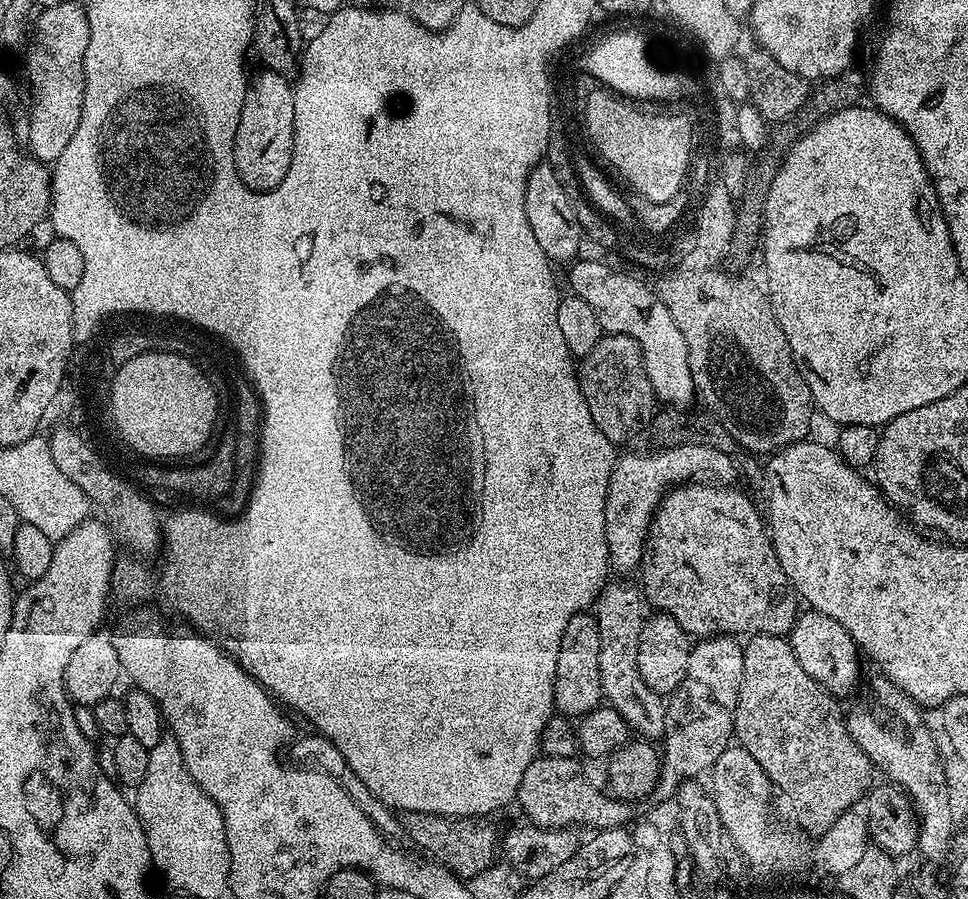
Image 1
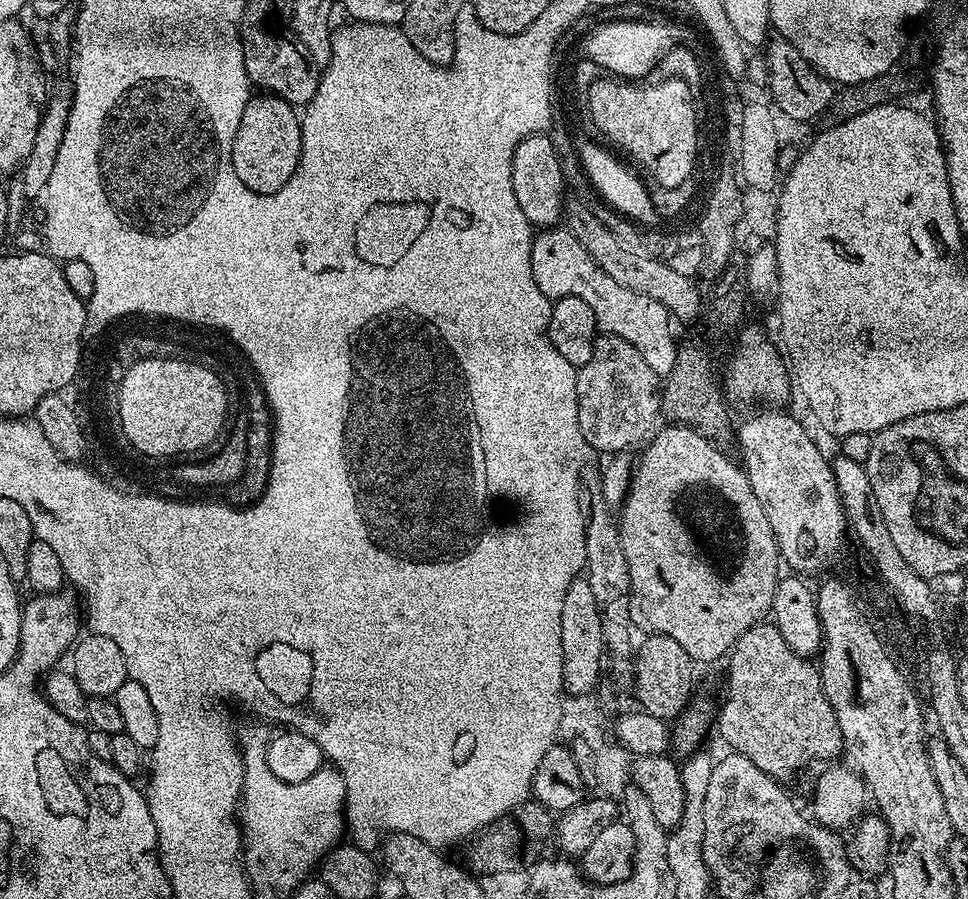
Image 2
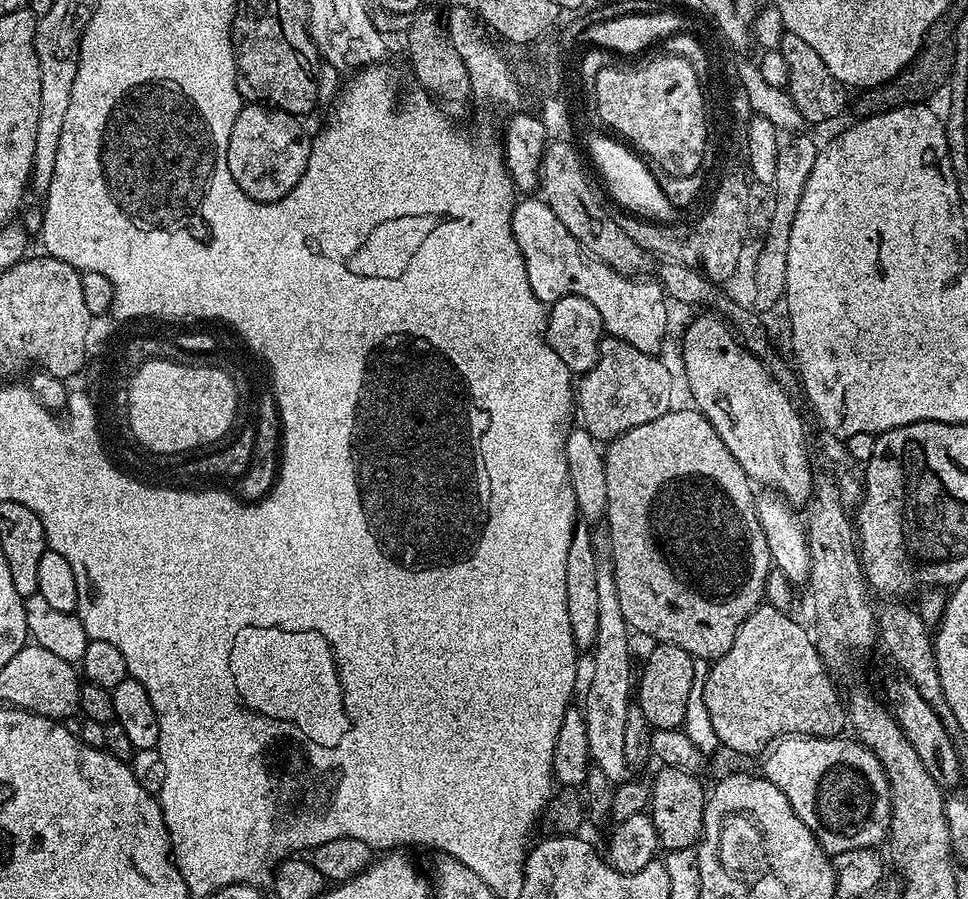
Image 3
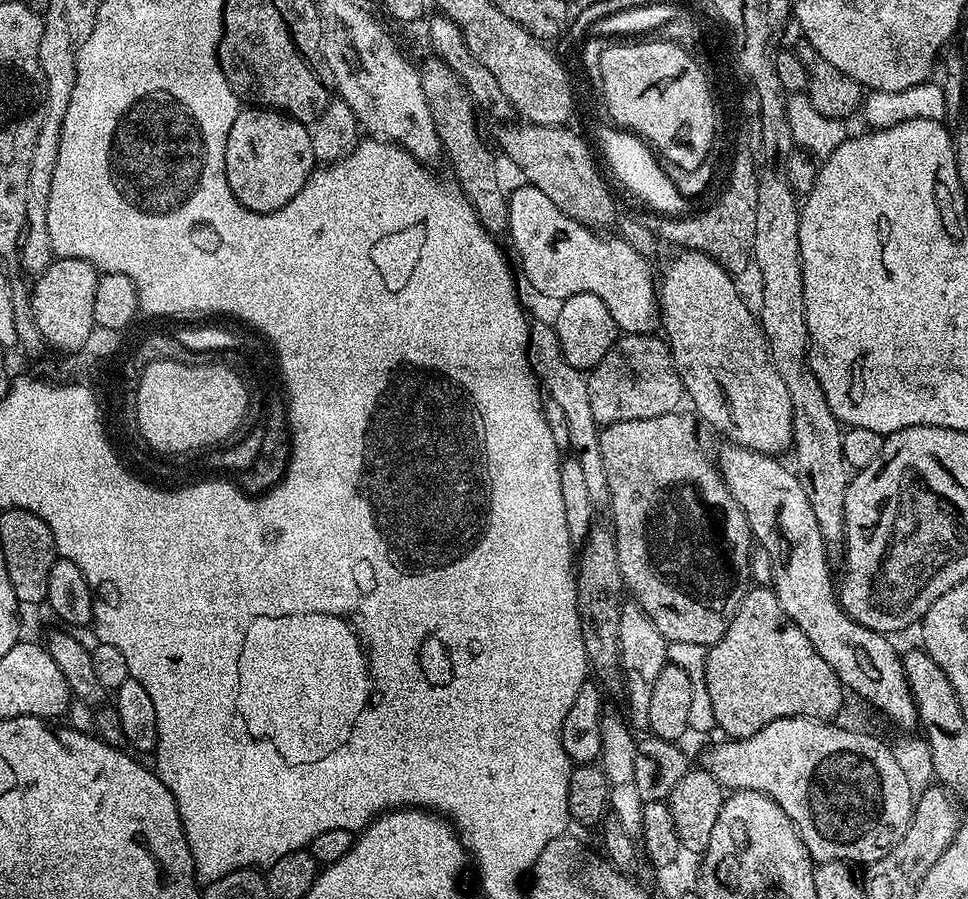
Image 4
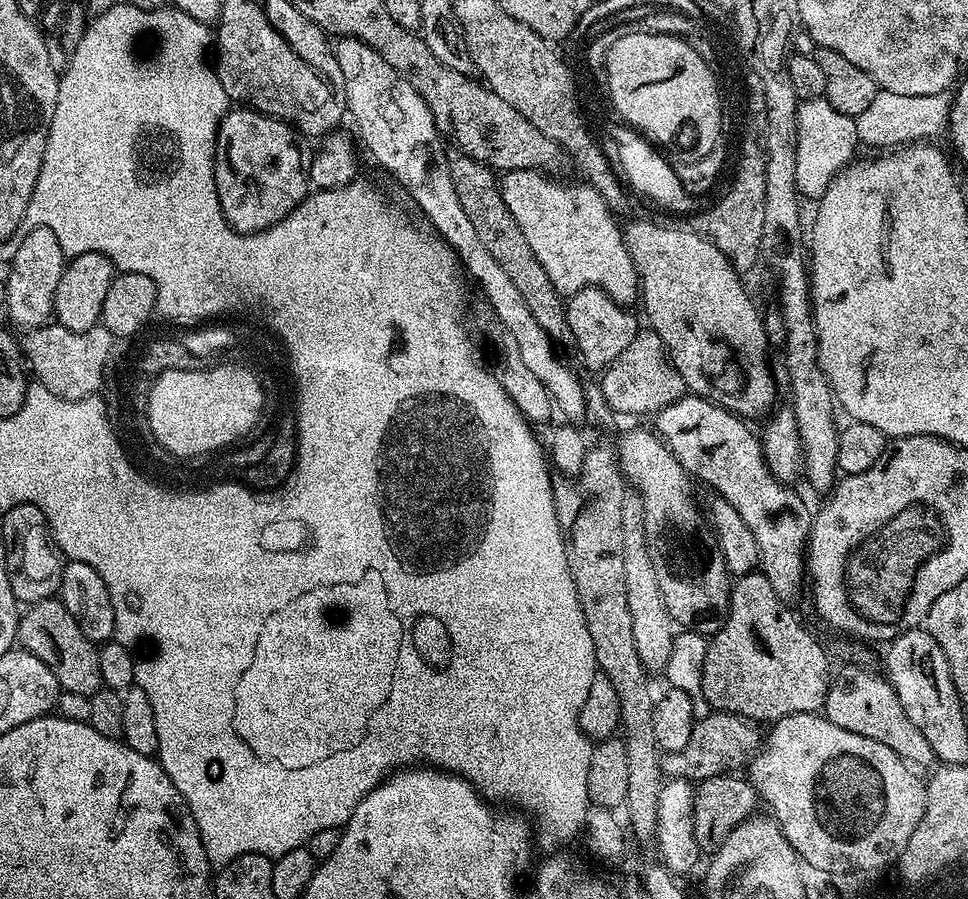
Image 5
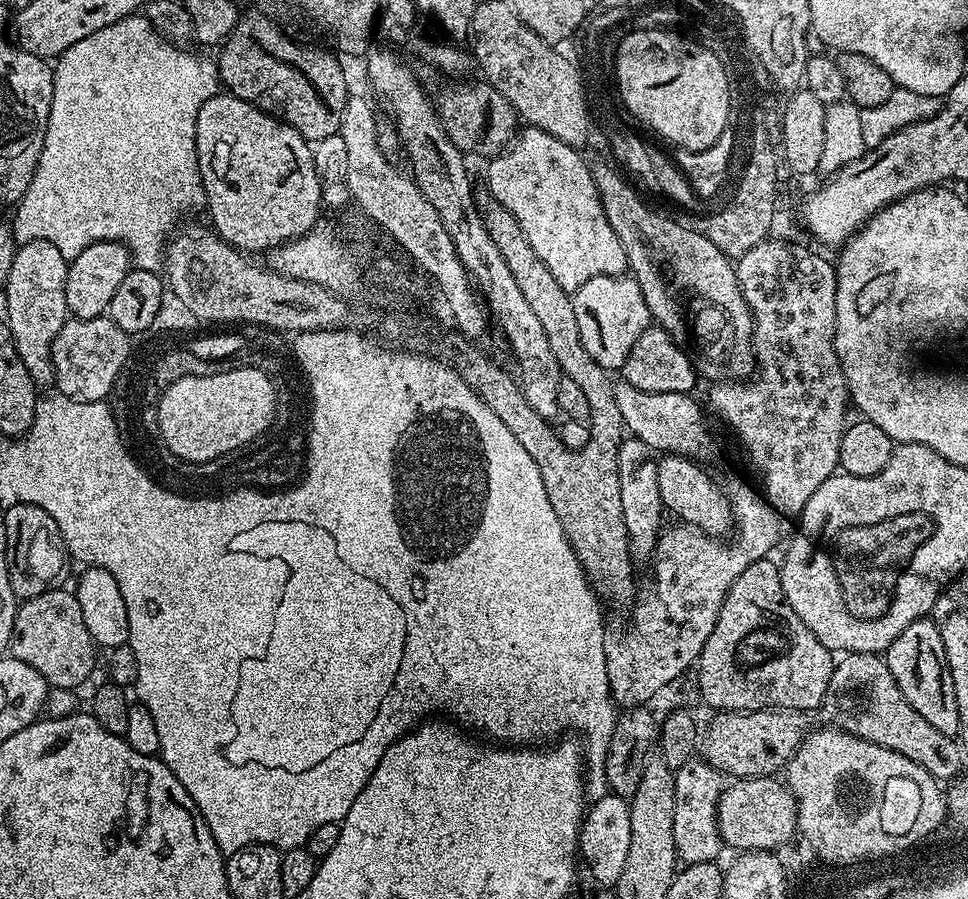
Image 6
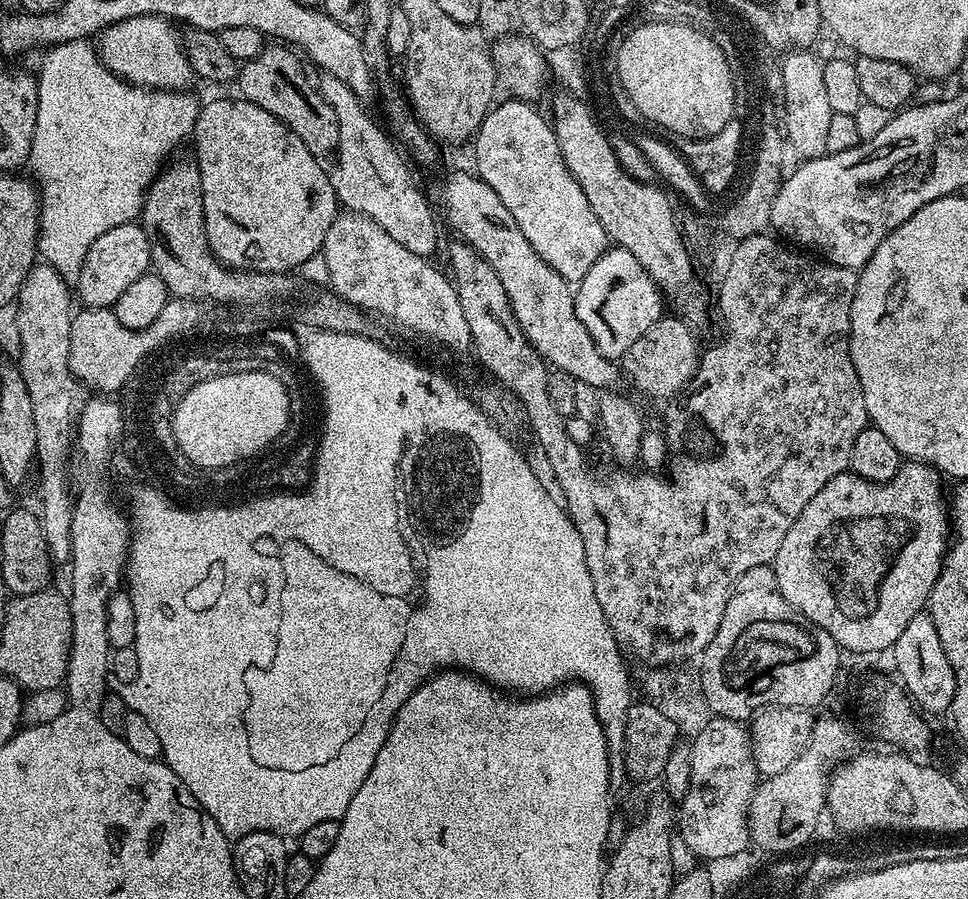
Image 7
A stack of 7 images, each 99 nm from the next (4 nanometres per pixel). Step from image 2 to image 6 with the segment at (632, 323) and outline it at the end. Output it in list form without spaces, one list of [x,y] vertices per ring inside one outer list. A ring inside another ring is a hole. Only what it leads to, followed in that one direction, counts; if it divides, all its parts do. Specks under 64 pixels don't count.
[[[524,126],[517,131],[512,143],[504,151],[487,161],[487,191],[498,202],[502,202],[502,206],[506,206],[514,218],[518,218],[518,226],[522,226],[526,242],[530,242],[538,258],[546,262],[546,270],[554,274],[558,286],[570,294],[577,292],[595,276],[623,276],[628,272],[626,250],[622,250],[622,242],[618,242],[618,234],[614,234],[614,226],[610,226],[606,218],[606,210],[602,210],[592,168],[584,165],[579,154],[577,149],[566,142],[537,128]]]

